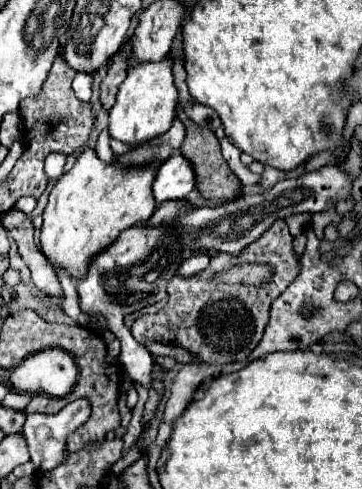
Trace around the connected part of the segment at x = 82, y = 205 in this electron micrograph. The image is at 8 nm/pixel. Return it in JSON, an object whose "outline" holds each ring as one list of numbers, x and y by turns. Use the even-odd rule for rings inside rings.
{"outline":[[92,148,82,150,74,166,52,186,40,232,42,252,58,262,72,278,82,278,94,254,116,240,122,230,142,224,154,214,152,182,158,168,160,164,124,168,120,162,102,162]]}

